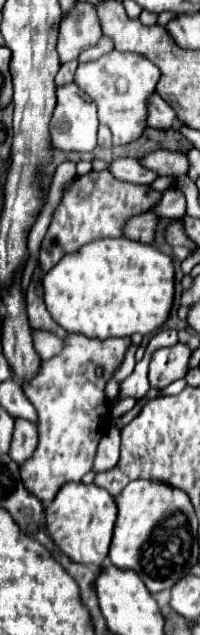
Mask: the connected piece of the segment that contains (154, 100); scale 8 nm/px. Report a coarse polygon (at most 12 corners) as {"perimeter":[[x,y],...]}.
{"perimeter":[[150,95],[148,127],[168,129],[174,123],[172,107]]}

